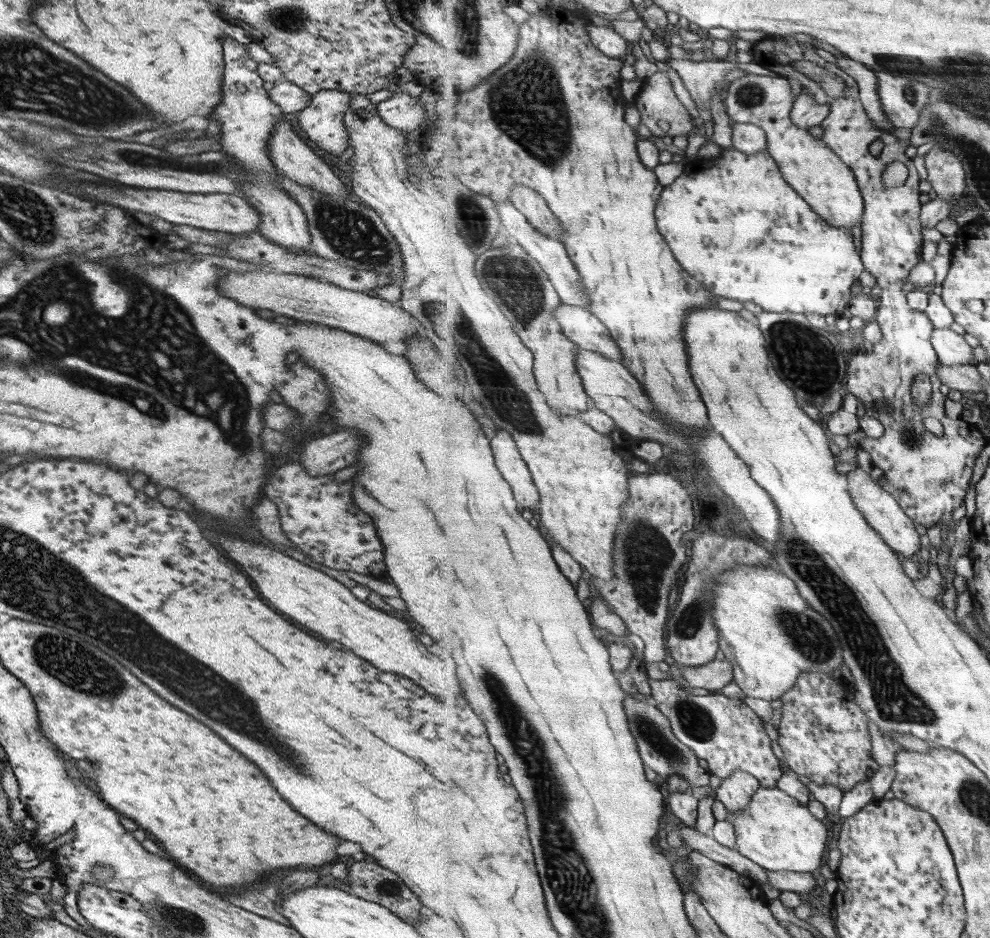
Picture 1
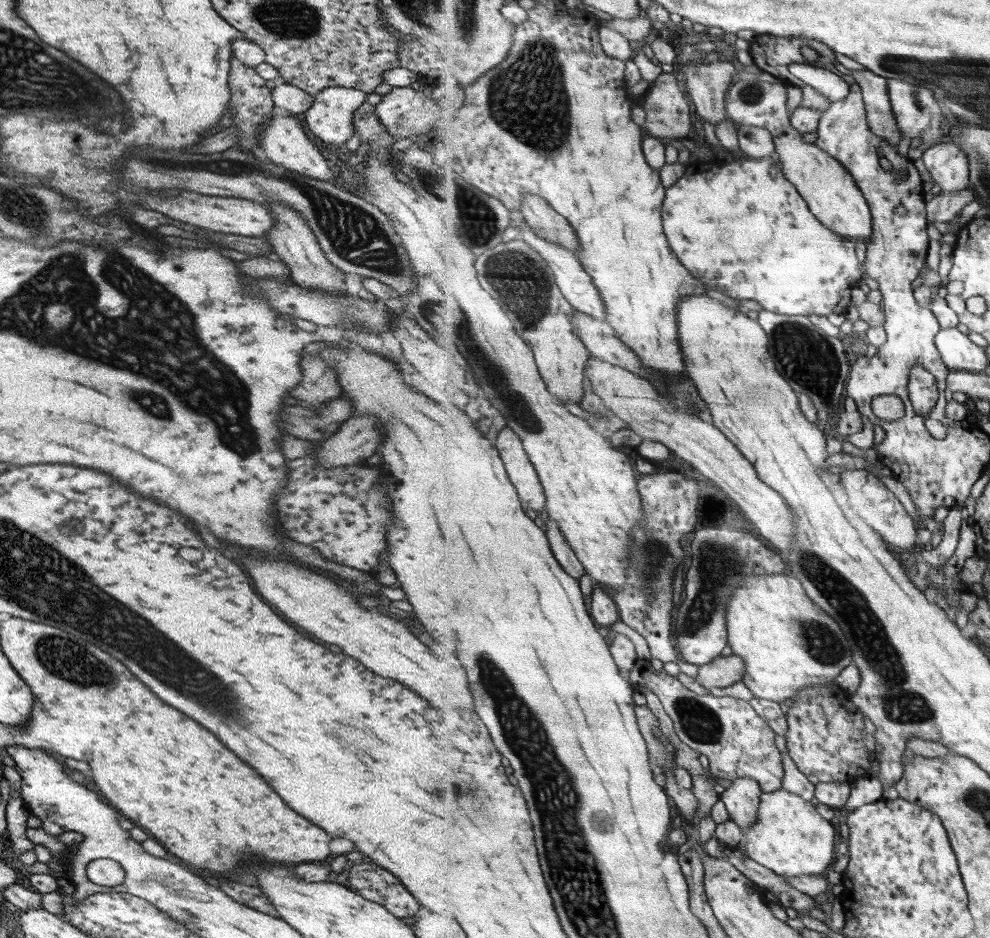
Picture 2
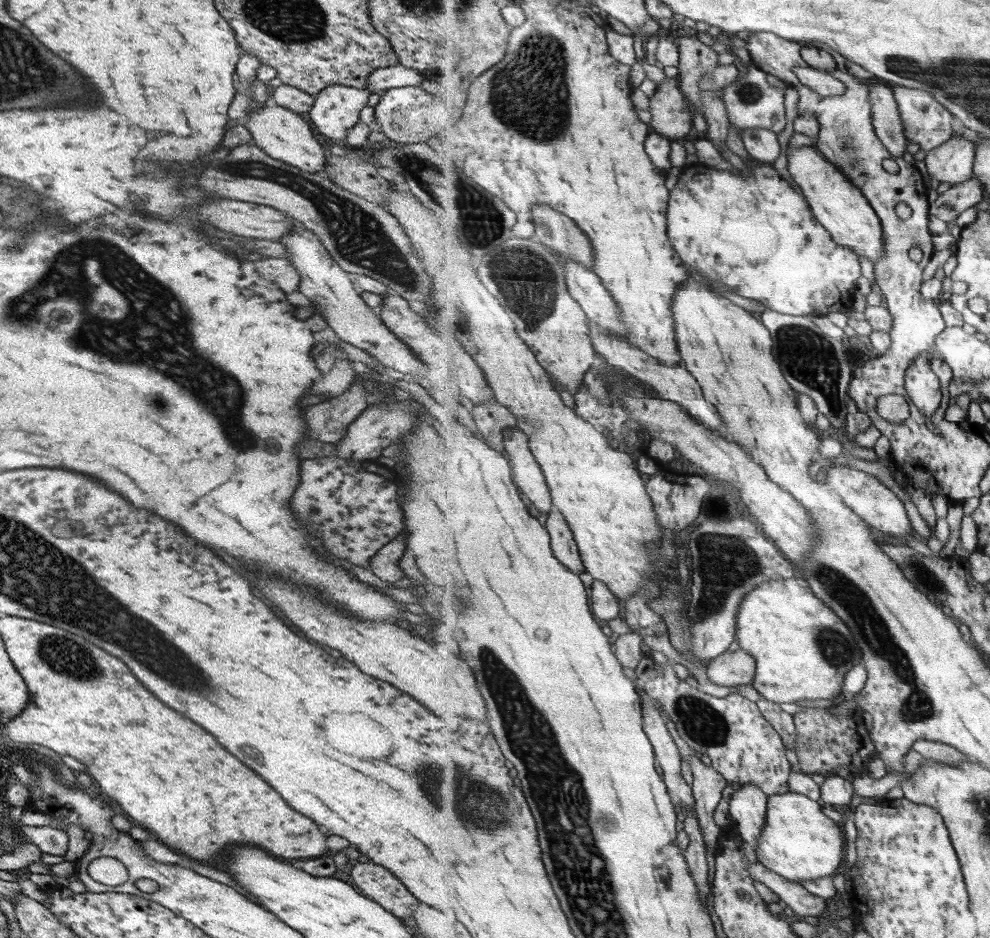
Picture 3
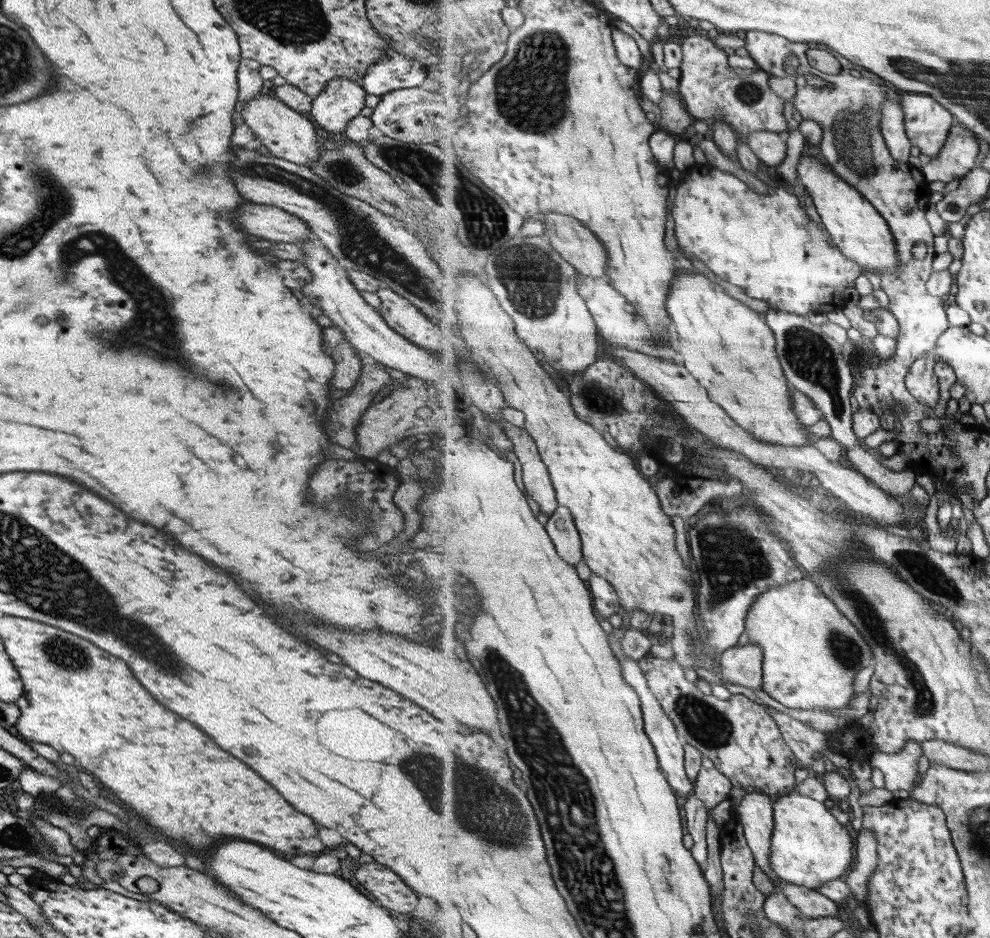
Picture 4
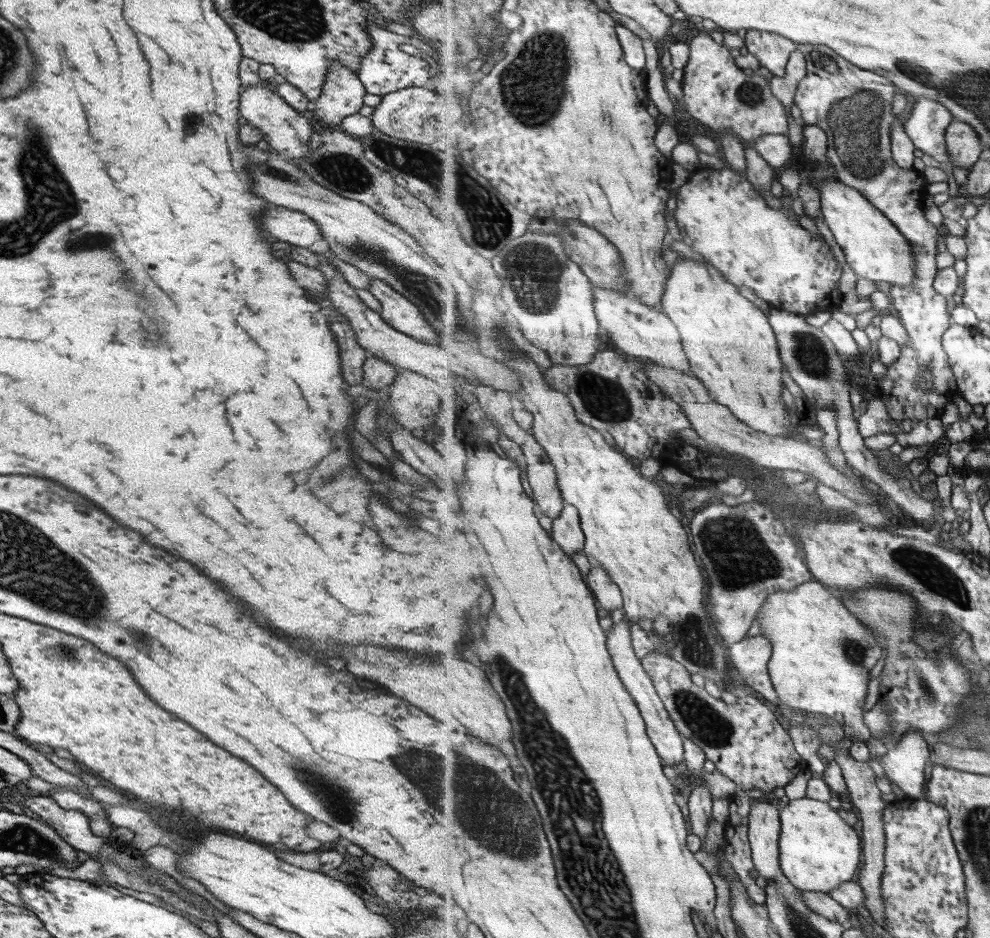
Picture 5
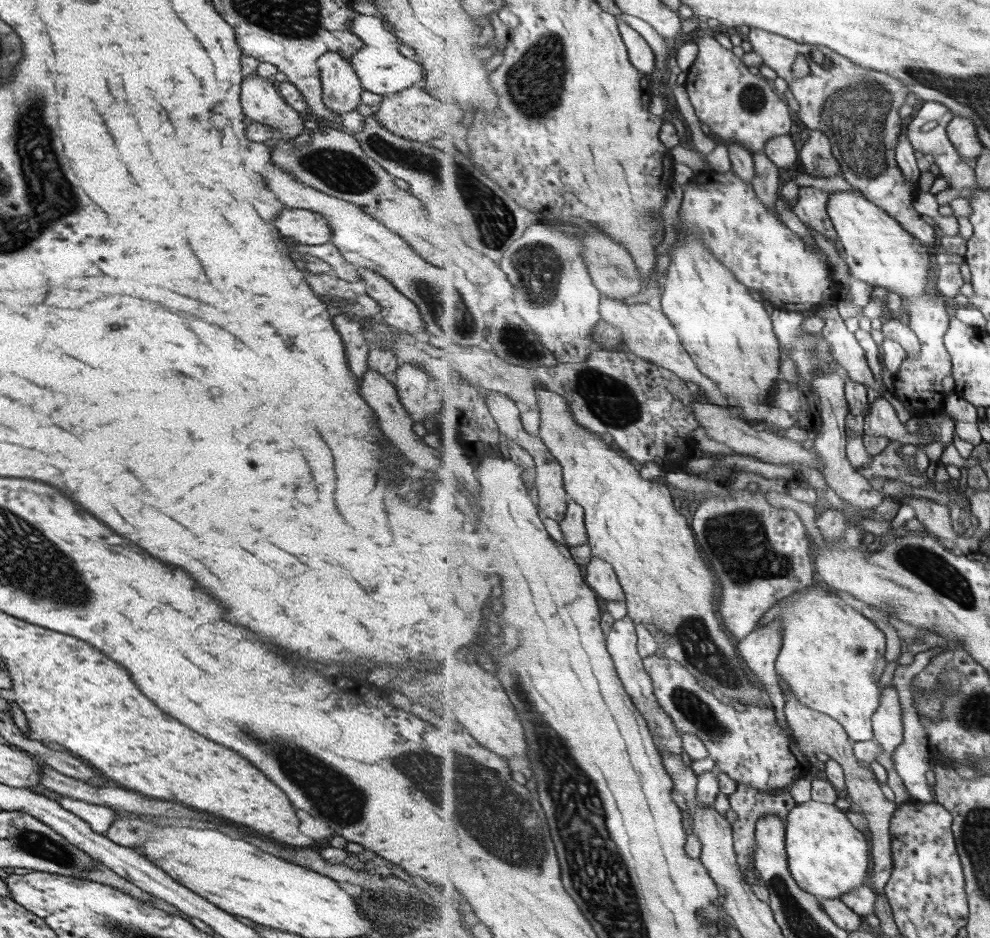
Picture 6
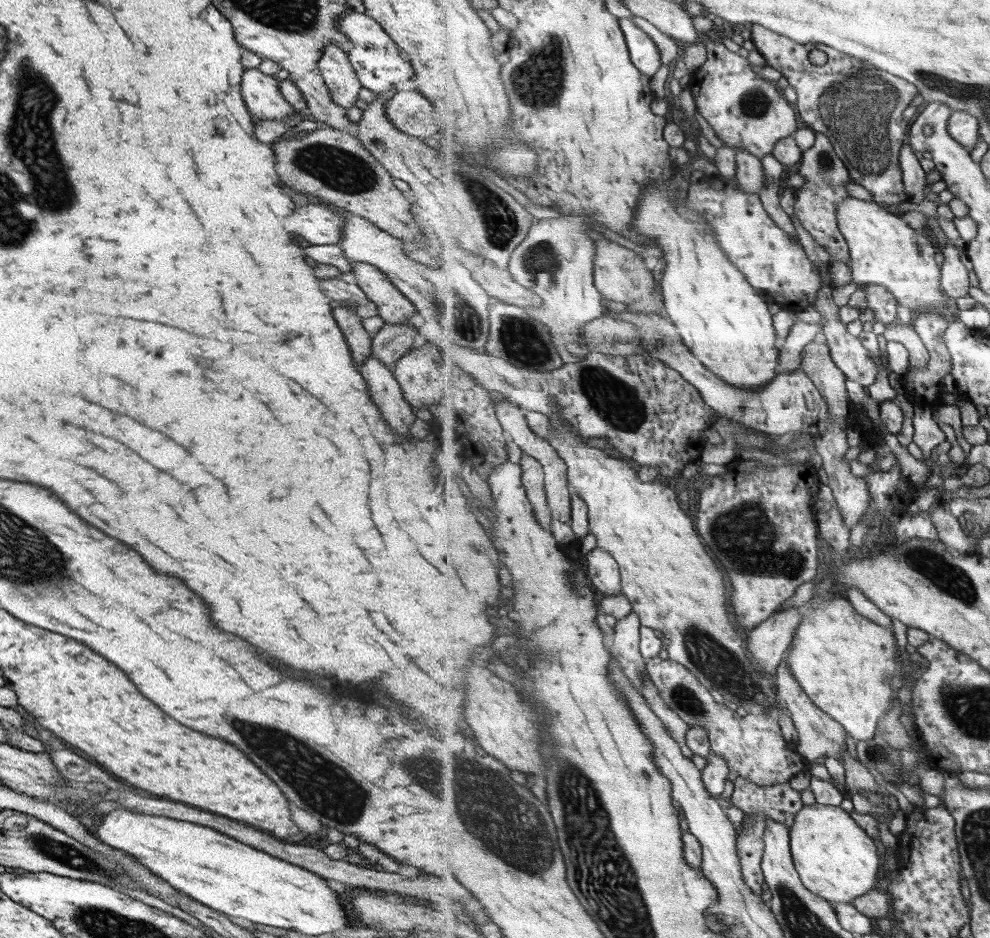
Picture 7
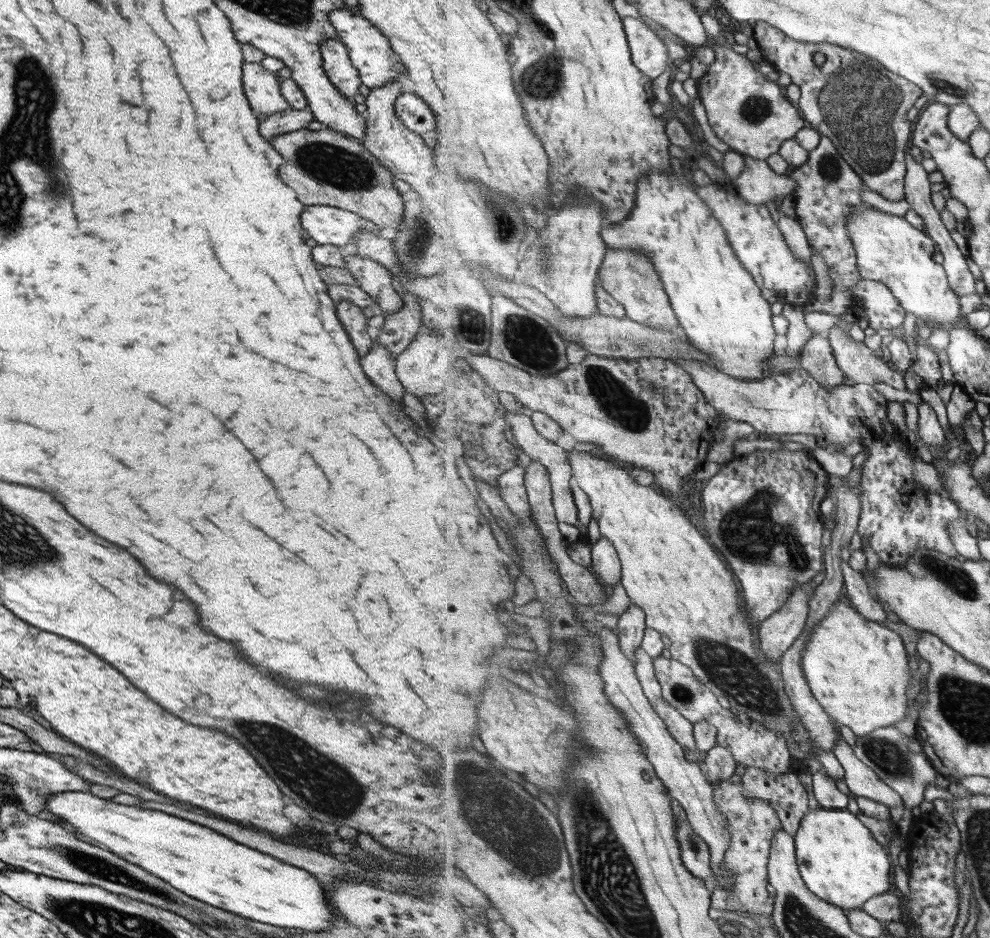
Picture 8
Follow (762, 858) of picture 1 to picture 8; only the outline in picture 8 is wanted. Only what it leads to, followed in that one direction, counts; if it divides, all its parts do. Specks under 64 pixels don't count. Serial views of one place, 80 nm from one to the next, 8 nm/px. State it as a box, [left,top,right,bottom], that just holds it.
[796,809,895,910]

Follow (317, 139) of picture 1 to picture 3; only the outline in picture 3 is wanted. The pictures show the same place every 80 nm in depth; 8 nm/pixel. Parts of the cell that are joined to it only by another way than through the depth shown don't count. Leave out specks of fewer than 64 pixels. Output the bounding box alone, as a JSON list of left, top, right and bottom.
[308,84,370,140]

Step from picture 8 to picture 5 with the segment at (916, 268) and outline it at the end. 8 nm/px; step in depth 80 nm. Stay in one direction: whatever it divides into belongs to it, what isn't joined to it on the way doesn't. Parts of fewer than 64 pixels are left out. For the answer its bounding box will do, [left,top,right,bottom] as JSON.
[815,180,916,286]

